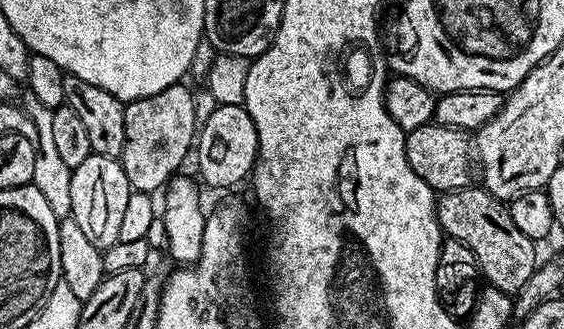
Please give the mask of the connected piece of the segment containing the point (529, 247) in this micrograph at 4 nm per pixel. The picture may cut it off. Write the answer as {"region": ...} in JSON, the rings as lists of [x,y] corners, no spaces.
{"region":[[[468,185],[460,191],[444,191],[435,204],[435,217],[439,228],[449,239],[461,241],[477,257],[480,276],[490,286],[501,289],[512,297],[533,277],[537,266],[536,240],[525,237],[513,222],[510,206],[493,197],[481,185]]]}

